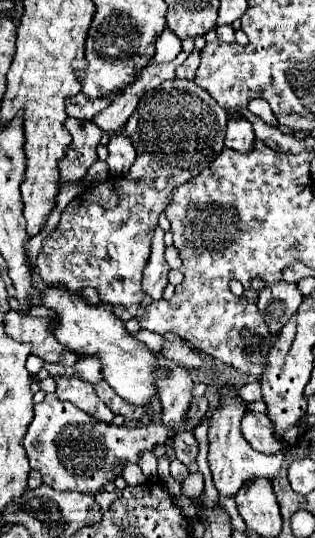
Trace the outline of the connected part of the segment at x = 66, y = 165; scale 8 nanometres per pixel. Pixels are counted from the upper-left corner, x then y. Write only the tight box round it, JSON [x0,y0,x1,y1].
[60,118,102,186]

